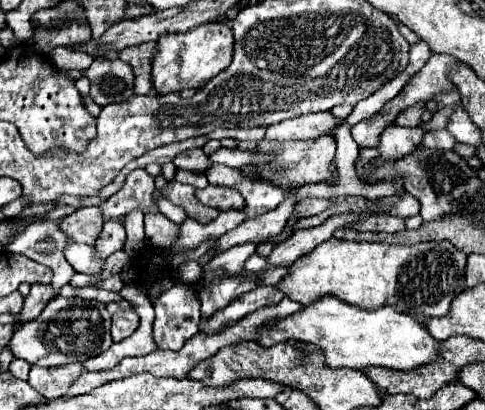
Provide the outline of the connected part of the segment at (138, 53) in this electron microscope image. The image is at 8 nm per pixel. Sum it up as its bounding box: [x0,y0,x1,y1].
[119,43,155,95]

